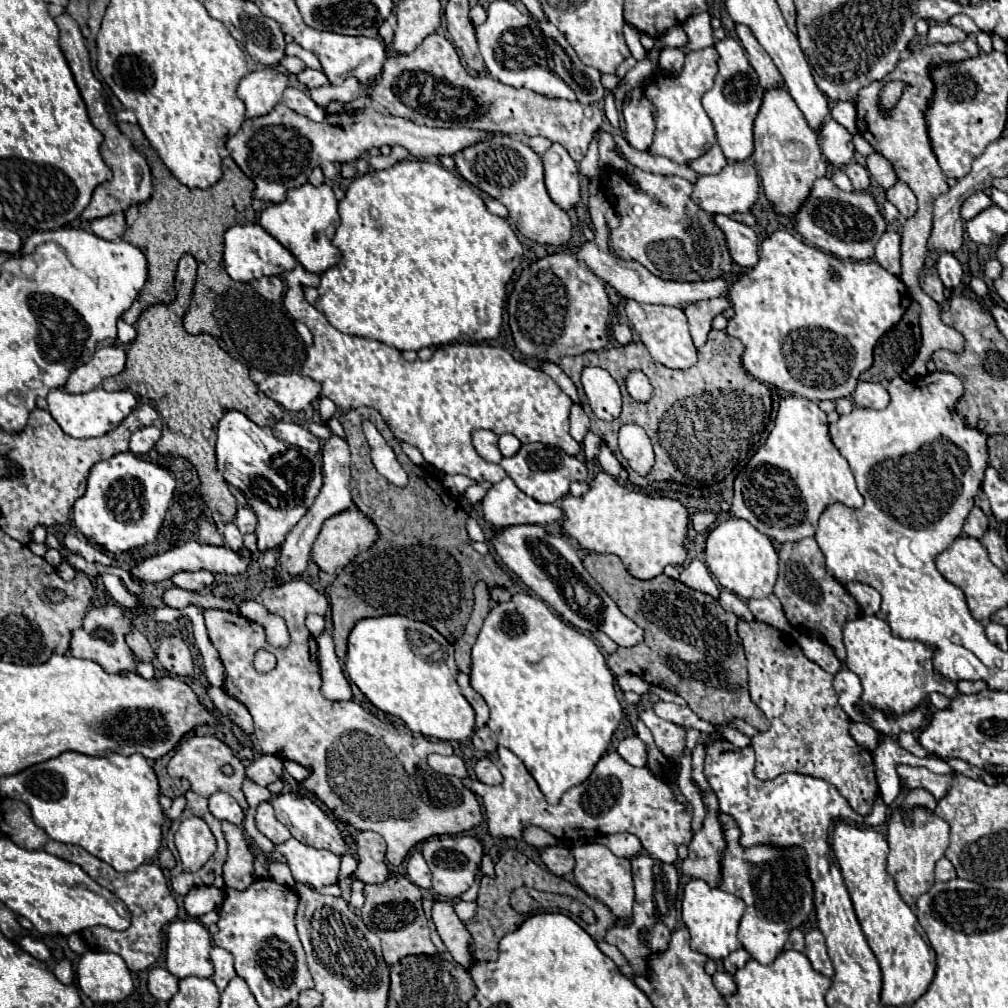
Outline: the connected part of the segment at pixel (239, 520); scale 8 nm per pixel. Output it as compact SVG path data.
M238 506L234 524L240 528L242 534L246 534L246 532L254 532L254 528L256 528L256 516L254 516L254 512L252 512L250 508L246 508L246 506Z

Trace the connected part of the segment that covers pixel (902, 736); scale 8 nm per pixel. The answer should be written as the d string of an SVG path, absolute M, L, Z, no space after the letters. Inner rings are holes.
M900 732L898 738L896 738L896 742L898 742L900 748L904 748L904 750L908 750L908 752L912 752L912 754L922 754L918 742L914 740L914 735L910 732Z

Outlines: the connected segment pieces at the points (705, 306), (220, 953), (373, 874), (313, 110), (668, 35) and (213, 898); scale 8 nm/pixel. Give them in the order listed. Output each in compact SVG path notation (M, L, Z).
M720 296L720 298L712 298L712 300L694 302L688 308L684 308L684 314L686 314L688 324L690 324L690 334L692 334L696 348L700 348L706 342L706 336L712 330L714 316L722 314L728 306L730 306L728 298Z
M212 946L210 958L212 958L214 968L216 968L212 980L214 980L214 984L218 986L218 990L224 990L226 984L236 976L236 970L234 970L234 958L232 958L232 954L230 954L228 950L218 948L218 946Z
M360 832L356 838L358 868L356 876L368 884L384 882L390 876L386 864L386 842L376 832Z
M294 86L287 87L284 90L282 104L288 106L290 110L314 120L314 122L322 122L326 118L326 112L322 108L318 108L304 90L294 88Z
M672 26L672 28L668 28L668 30L660 36L660 42L662 42L664 46L678 48L678 46L684 46L684 44L686 44L686 34L684 34L682 26Z
M196 886L186 894L184 908L186 908L188 916L198 918L198 916L202 916L206 912L218 910L222 898L224 898L224 892L214 888L214 886Z

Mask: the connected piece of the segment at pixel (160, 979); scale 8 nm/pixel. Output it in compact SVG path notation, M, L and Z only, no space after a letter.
M150 968L148 974L148 990L154 998L168 1002L176 990L178 990L178 978L172 976L168 970L164 968Z

